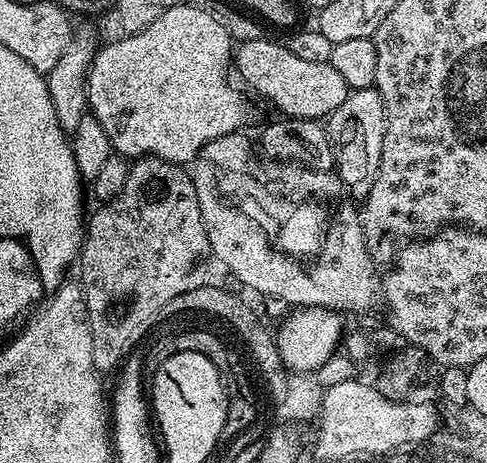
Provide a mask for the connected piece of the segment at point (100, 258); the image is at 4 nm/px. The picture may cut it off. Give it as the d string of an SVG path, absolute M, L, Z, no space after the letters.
M157 156L134 159L129 165L123 190L119 190L115 198L104 201L101 209L88 217L85 238L81 241L79 283L91 326L91 354L102 374L124 365L129 353L145 340L175 298L206 283L200 264L210 255L209 239L199 210L197 184L185 171L182 165L160 160Z

